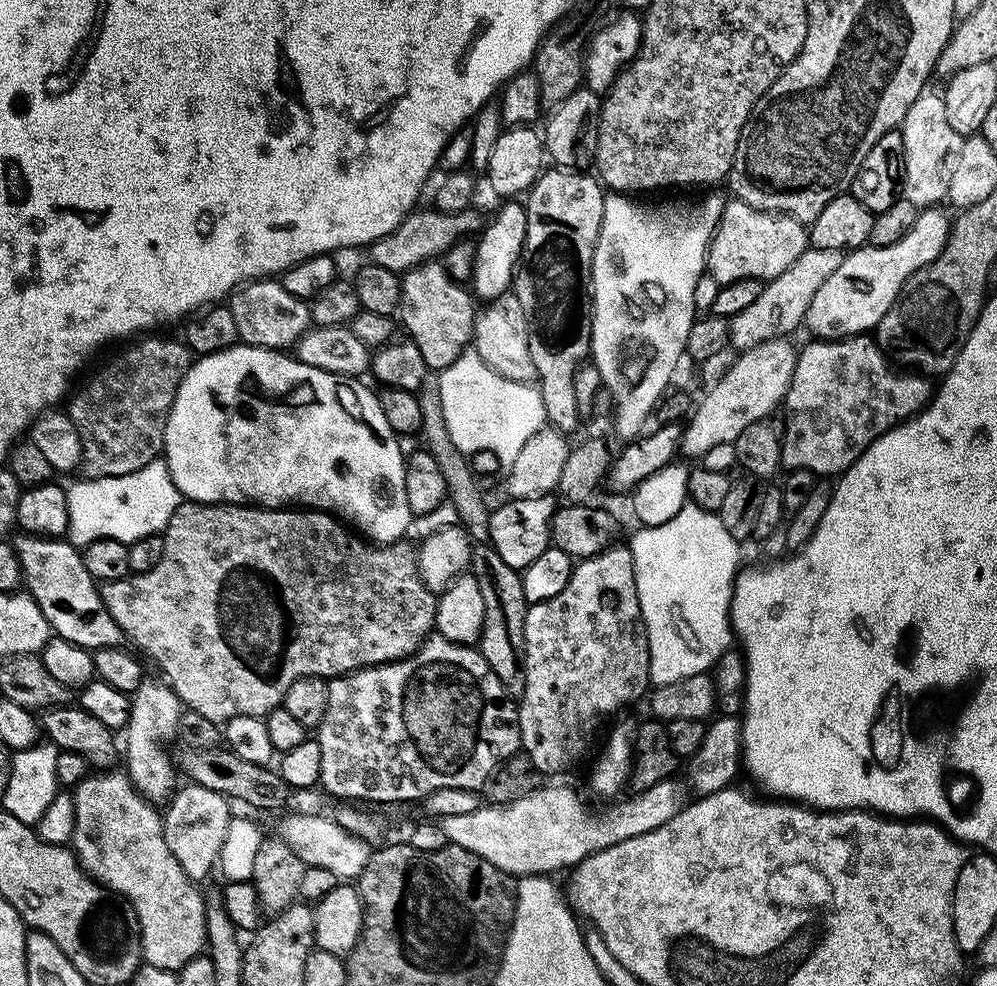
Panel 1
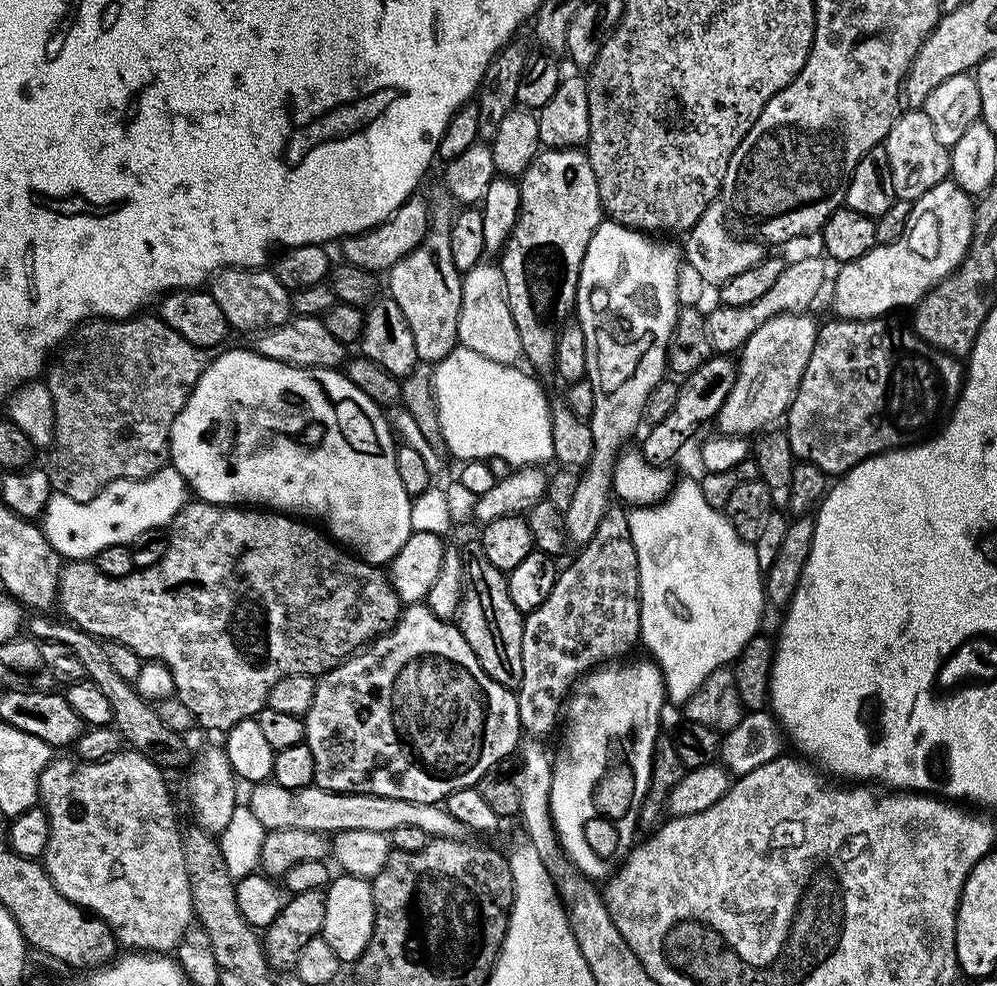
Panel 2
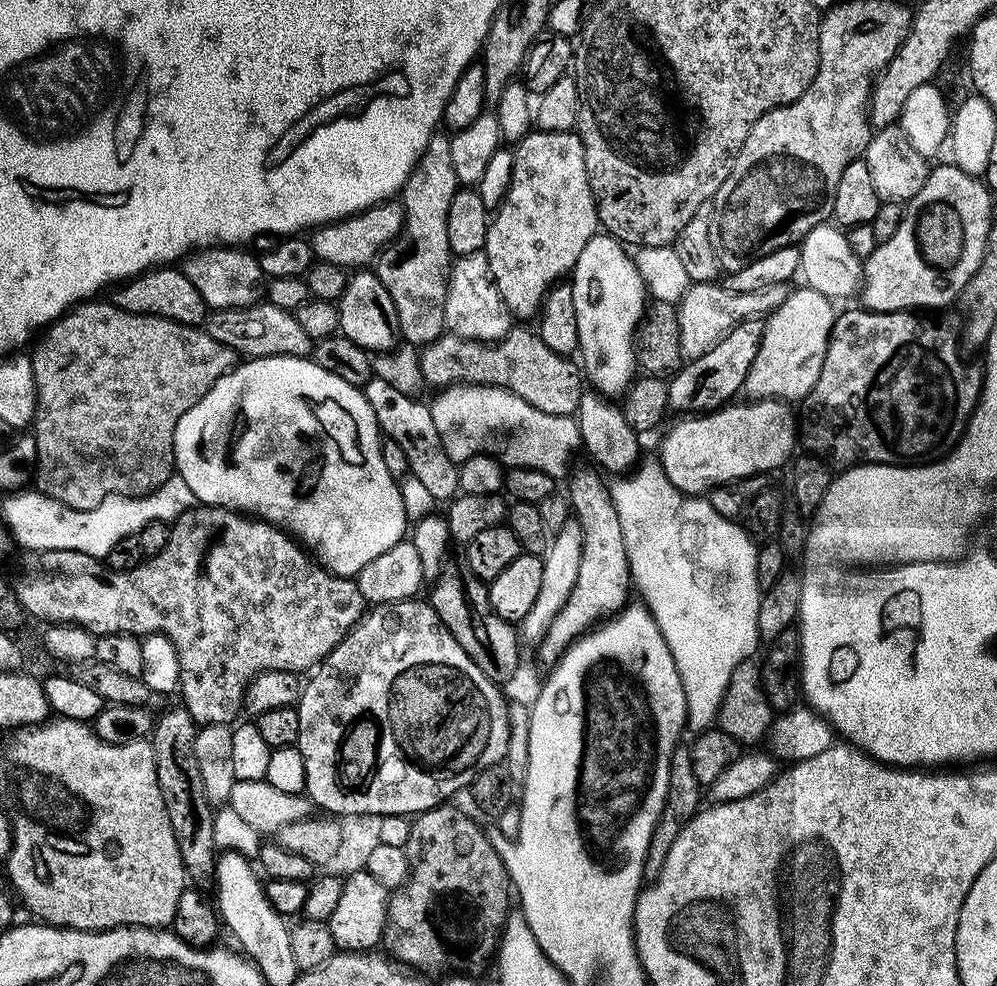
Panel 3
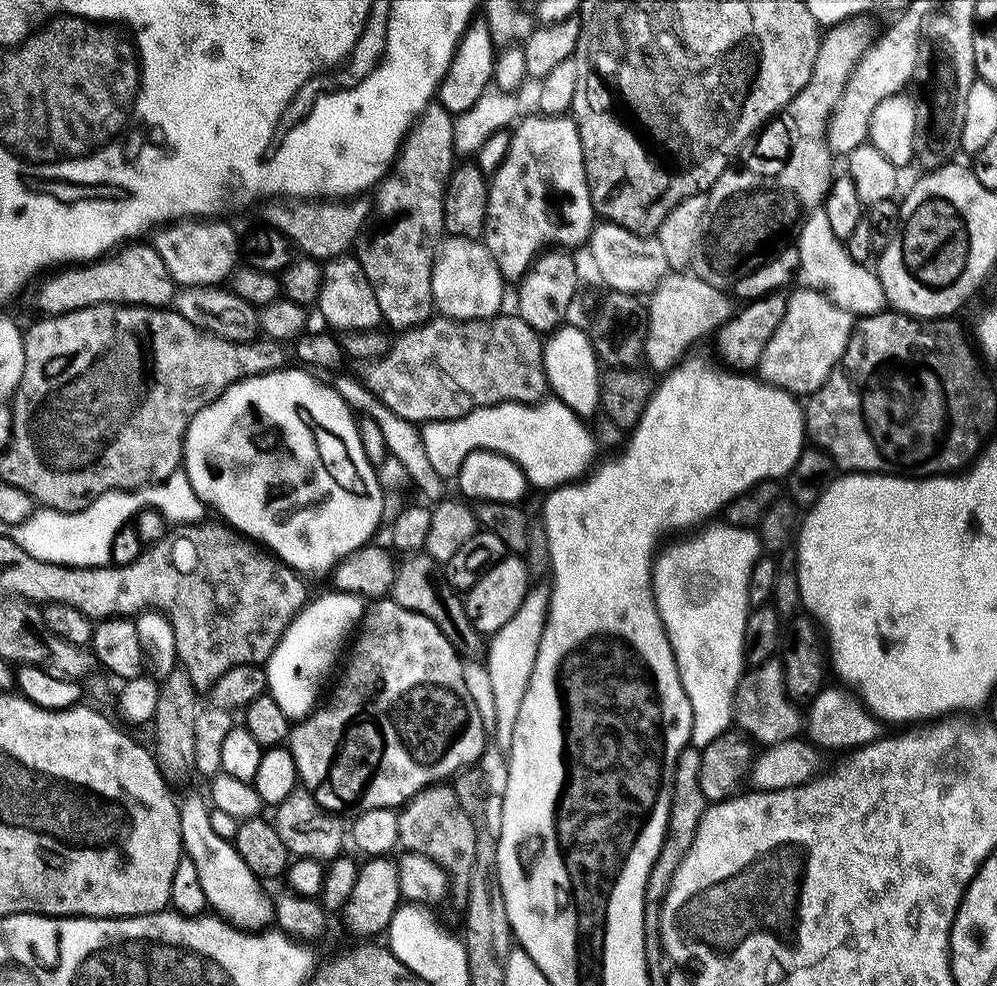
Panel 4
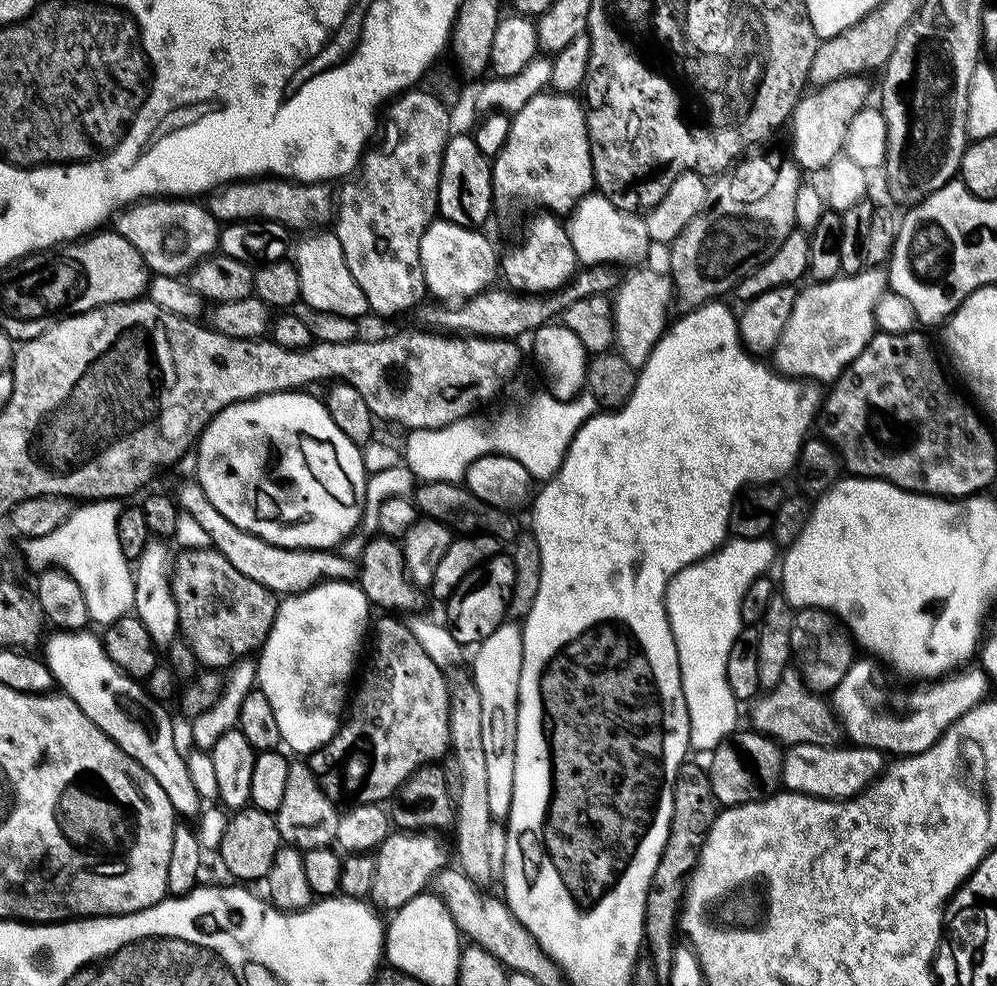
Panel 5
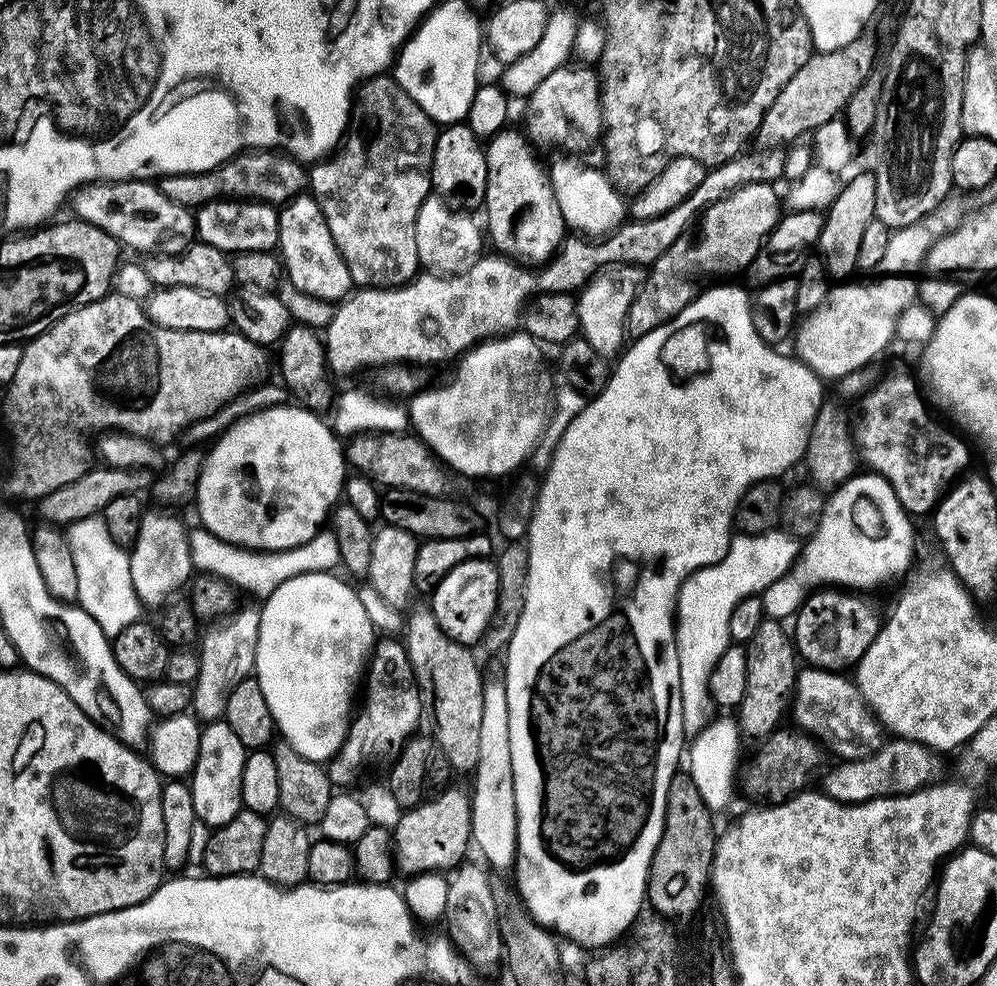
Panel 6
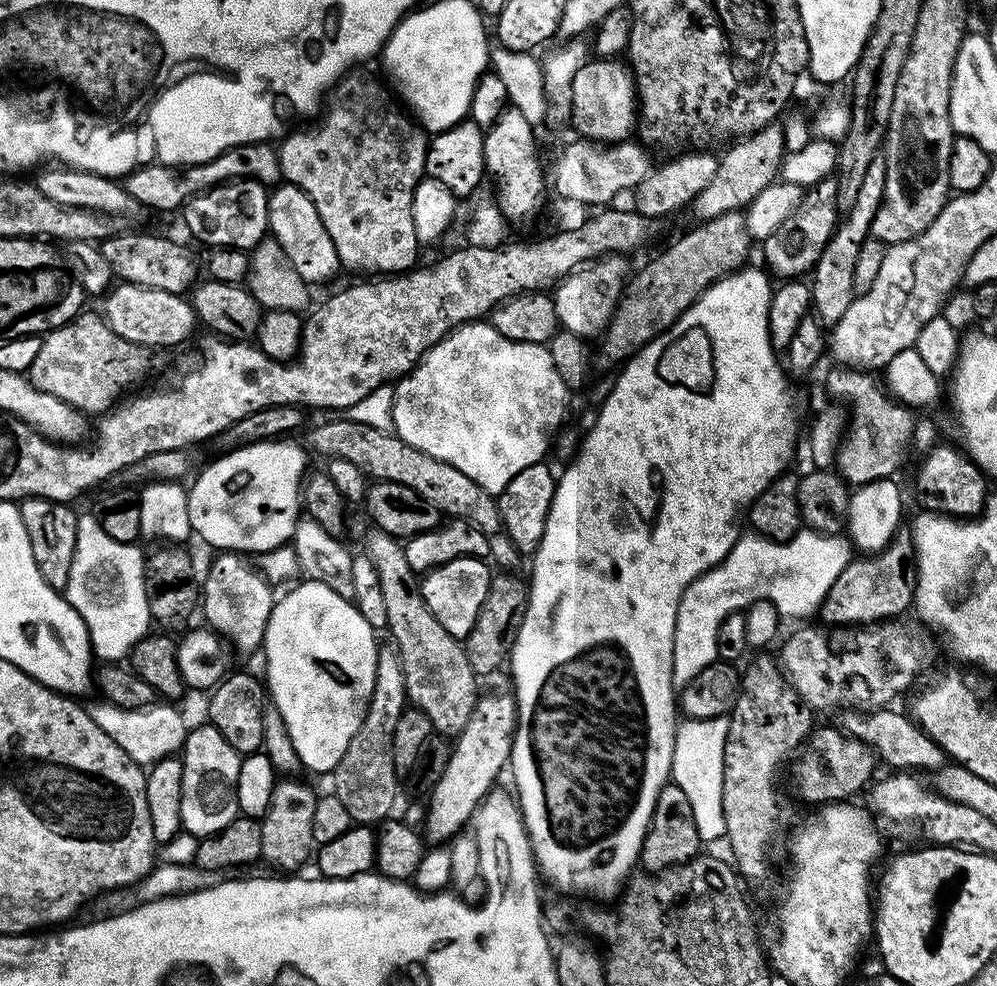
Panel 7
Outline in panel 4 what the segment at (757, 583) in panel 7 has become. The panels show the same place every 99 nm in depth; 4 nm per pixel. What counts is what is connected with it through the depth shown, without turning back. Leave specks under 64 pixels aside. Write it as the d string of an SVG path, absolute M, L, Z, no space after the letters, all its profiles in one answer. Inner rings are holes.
M727 522L709 523L689 540L680 540L657 555L652 570L652 591L656 593L656 608L672 643L672 653L678 666L686 698L692 707L691 747L702 749L714 738L733 727L732 707L740 677L746 671L744 662L744 623L748 621L748 580L752 567L762 556L760 537L755 531L736 528Z

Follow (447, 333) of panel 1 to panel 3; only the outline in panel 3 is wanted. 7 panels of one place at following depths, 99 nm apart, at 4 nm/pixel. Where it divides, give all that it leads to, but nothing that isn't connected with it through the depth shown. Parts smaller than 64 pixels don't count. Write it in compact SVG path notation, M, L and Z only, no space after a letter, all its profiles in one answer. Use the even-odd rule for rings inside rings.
M437 134L430 138L420 163L402 189L404 205L404 228L396 239L376 257L376 277L386 286L396 311L396 327L407 343L425 346L434 343L446 332L444 326L444 303L448 293L448 274L454 263L450 241L446 238L446 210L458 190L450 139Z

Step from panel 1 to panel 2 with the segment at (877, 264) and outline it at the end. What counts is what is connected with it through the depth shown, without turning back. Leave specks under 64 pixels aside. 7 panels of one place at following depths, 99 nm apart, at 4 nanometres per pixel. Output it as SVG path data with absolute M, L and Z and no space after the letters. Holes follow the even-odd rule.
M951 178L944 179L928 193L922 194L912 201L910 218L906 222L906 232L900 240L893 244L877 244L857 260L839 265L840 273L836 276L836 285L832 288L832 304L836 307L835 315L845 320L871 320L884 318L895 308L903 304L915 306L935 284L941 284L947 276L956 271L956 267L968 255L968 247L972 241L972 231L976 225L976 209L973 197L958 187Z

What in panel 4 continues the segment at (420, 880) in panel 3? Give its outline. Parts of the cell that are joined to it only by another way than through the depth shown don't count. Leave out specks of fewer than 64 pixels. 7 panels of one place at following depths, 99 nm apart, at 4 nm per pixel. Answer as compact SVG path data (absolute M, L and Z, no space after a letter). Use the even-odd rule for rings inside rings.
M451 783L432 784L396 812L398 818L399 847L405 853L417 852L444 867L445 872L455 873L455 868L471 869L476 854L478 827L473 817L458 802Z

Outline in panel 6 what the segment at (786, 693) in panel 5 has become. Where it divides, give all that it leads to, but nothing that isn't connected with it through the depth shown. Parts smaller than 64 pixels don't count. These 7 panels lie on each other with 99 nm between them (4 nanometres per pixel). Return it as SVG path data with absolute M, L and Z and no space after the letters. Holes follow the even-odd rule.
M801 667L796 673L790 716L796 719L795 727L799 731L814 737L817 744L827 751L829 748L836 758L857 760L874 755L886 743L886 732L872 715L872 709L862 698L855 683L846 677L838 672L828 672L825 668Z

